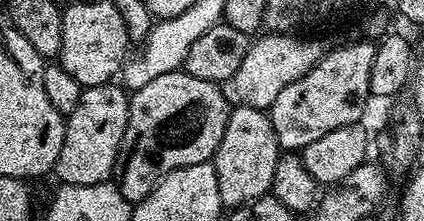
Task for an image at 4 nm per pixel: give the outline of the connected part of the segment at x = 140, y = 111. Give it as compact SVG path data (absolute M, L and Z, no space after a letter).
M181 69L162 73L162 77L154 77L154 81L142 85L142 89L131 92L128 124L122 137L122 145L118 149L114 172L122 197L126 197L128 203L135 205L142 202L155 189L157 183L174 169L206 163L215 156L218 145L226 133L226 121L230 110L230 102L228 103L227 97L224 96L224 90L221 84L202 81L202 77L190 77Z

